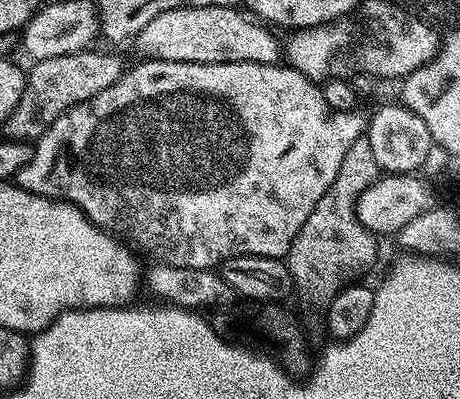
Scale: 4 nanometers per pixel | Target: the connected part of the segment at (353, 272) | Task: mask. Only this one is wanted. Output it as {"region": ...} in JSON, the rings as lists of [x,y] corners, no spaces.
{"region":[[[362,135],[351,143],[343,163],[339,163],[339,175],[335,183],[323,191],[323,199],[315,203],[315,211],[307,215],[307,223],[299,227],[299,235],[291,243],[287,264],[291,271],[296,296],[301,296],[313,309],[324,311],[346,285],[360,282],[361,277],[377,261],[378,238],[363,223],[357,214],[357,200],[376,183],[379,170],[375,154],[371,151],[368,136]]]}

